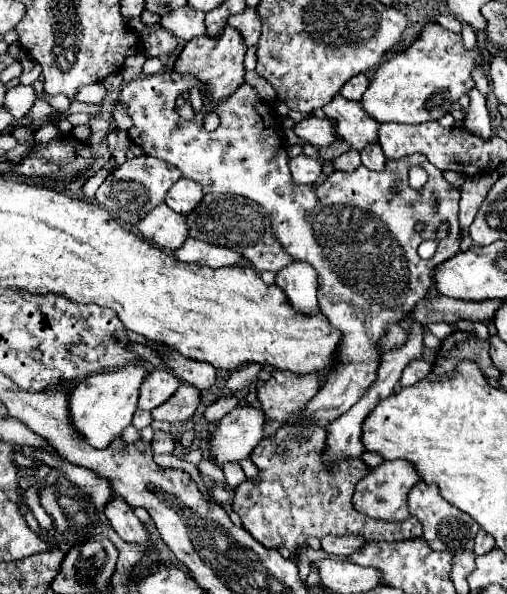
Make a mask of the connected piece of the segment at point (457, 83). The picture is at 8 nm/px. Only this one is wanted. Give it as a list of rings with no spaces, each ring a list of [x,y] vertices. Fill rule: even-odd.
[[[439,23],[427,25],[421,39],[417,39],[407,51],[393,55],[375,71],[359,103],[377,123],[419,125],[439,121],[445,113],[449,113],[451,105],[473,87],[473,61],[483,63],[479,45],[469,51],[463,47],[461,35],[443,29]]]

